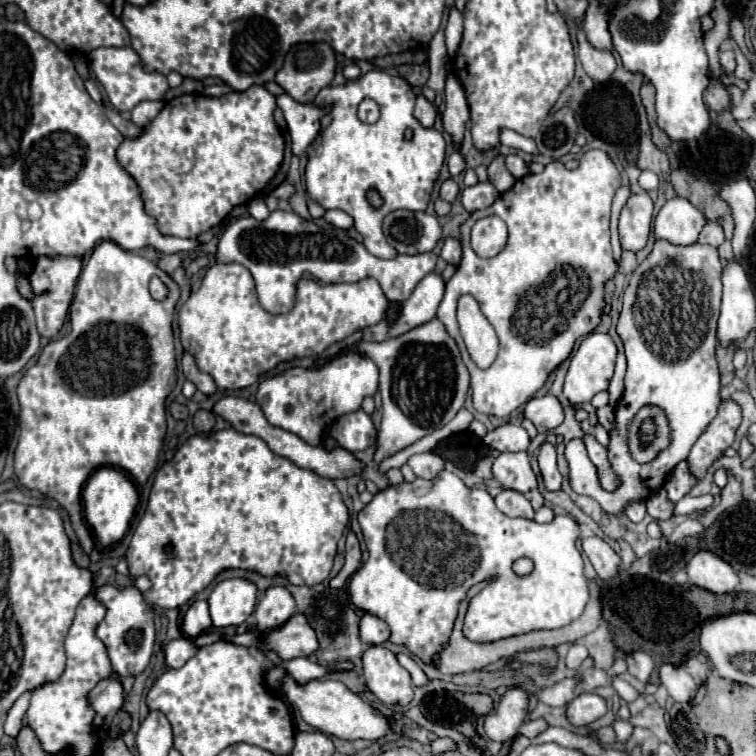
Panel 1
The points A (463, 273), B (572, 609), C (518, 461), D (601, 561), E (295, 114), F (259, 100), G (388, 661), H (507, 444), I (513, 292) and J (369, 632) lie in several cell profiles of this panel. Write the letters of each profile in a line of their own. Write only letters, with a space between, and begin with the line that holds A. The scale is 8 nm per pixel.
A I
B
C
D
E
F
G
H
J

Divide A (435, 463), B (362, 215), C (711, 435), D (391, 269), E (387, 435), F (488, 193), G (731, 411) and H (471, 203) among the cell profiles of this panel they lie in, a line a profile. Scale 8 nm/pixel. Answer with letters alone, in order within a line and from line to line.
A
B
C G
D
E
F H

